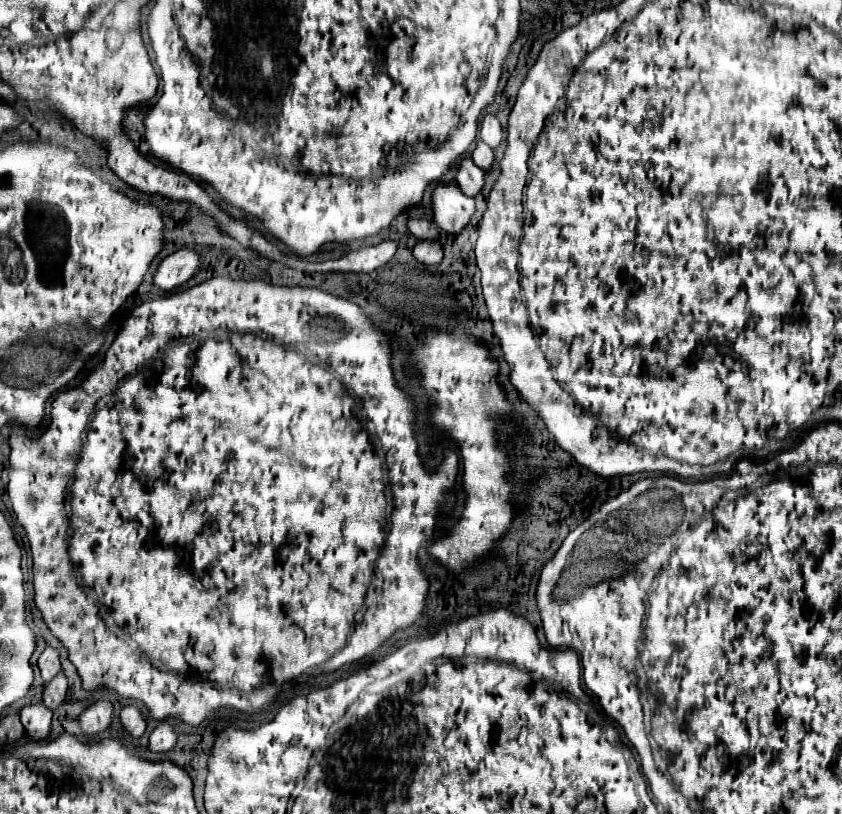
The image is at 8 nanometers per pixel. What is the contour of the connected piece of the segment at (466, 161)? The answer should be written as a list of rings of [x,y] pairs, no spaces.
[[[467,156],[459,164],[459,172],[457,172],[455,180],[465,196],[477,196],[477,194],[481,194],[483,184],[485,184],[485,170],[475,166],[473,160]]]

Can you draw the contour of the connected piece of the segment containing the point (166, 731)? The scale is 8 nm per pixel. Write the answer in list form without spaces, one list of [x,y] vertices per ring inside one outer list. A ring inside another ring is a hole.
[[[161,722],[149,736],[149,750],[155,754],[169,752],[175,746],[175,742],[177,742],[177,736],[175,736],[171,724]]]

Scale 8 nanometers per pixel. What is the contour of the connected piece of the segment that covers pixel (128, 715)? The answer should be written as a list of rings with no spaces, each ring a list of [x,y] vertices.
[[[125,706],[125,708],[121,710],[121,724],[123,724],[125,730],[127,730],[131,736],[135,736],[135,738],[143,736],[145,726],[147,726],[145,718],[141,716],[141,712],[139,712],[135,706]]]

